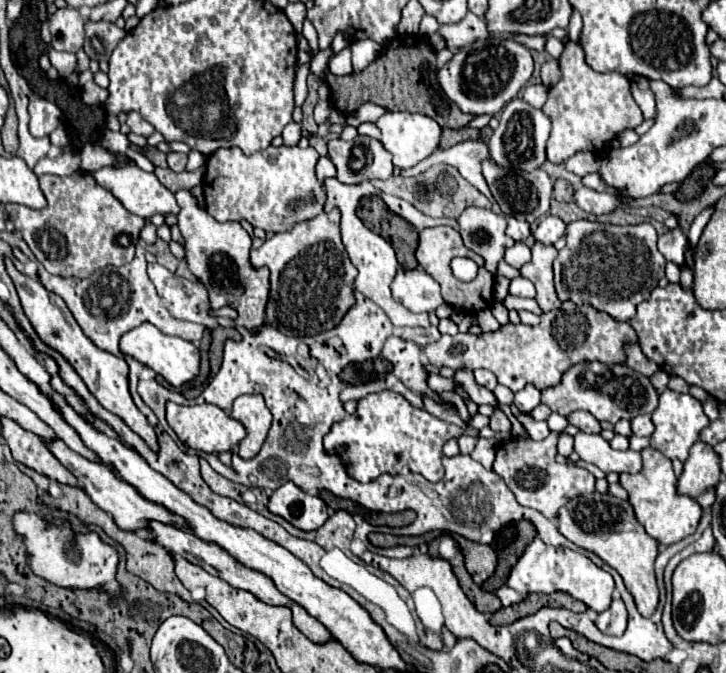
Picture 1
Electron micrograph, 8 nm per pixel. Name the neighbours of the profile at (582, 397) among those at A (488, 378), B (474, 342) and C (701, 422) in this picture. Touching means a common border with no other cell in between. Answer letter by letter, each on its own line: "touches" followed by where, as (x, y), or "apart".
A: apart
B: touches (577, 363)
C: touches (657, 404)

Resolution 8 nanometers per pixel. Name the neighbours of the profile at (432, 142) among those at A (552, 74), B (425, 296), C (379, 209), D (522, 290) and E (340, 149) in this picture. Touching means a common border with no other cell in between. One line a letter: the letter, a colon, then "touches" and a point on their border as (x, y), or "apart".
A: apart
B: apart
C: apart
D: apart
E: touches (387, 151)

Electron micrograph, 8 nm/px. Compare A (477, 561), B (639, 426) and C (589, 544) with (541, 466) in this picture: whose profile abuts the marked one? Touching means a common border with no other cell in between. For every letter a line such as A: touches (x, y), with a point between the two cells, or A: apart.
A: apart
B: apart
C: touches (572, 499)

